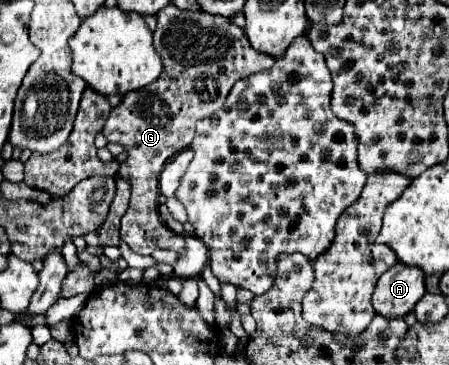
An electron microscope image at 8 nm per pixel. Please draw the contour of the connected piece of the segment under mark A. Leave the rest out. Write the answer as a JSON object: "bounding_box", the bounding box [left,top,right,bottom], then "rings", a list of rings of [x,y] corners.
{"bounding_box":[372,265,426,317],"rings":[[[398,265],[388,269],[376,283],[372,305],[376,313],[384,317],[404,317],[414,309],[414,305],[426,293],[424,273],[420,269],[408,269],[408,265]]]}

